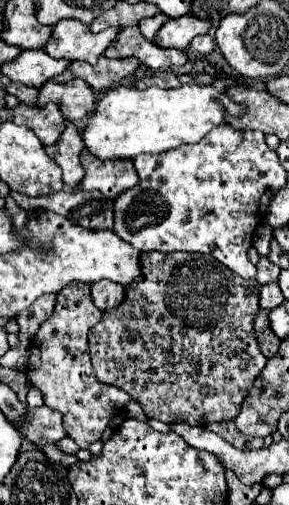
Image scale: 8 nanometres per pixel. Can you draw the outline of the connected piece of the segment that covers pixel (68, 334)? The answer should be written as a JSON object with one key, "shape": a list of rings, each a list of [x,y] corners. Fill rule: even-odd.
{"shape":[[[70,283],[64,287],[58,293],[54,313],[40,325],[30,343],[30,359],[26,369],[30,385],[42,393],[44,405],[62,413],[66,435],[82,449],[88,449],[94,441],[98,441],[108,421],[122,413],[130,401],[126,391],[100,383],[92,371],[86,335],[100,319],[102,311],[92,303],[88,283]]]}

